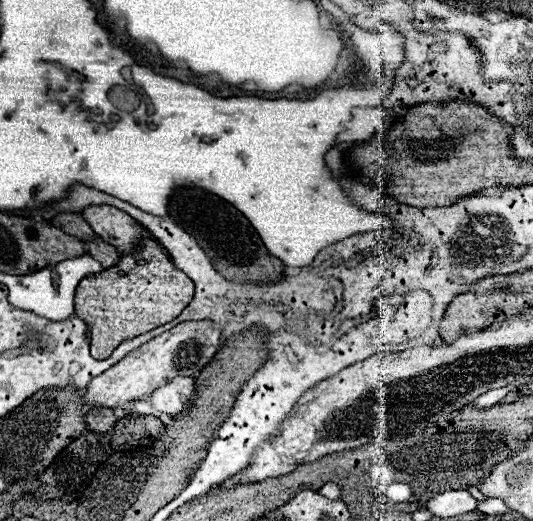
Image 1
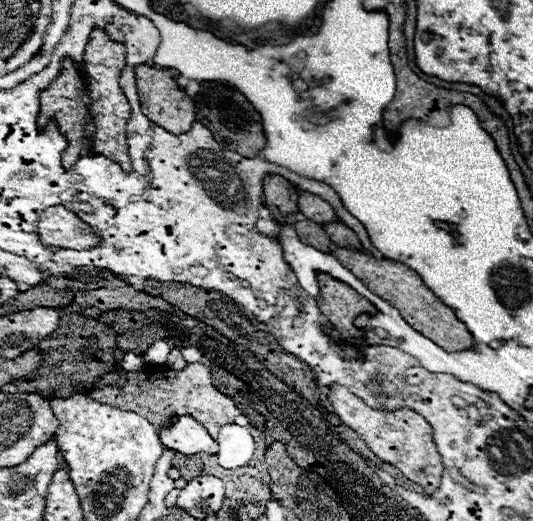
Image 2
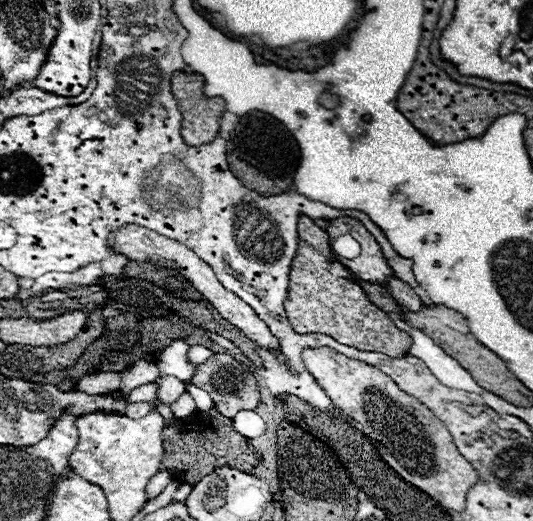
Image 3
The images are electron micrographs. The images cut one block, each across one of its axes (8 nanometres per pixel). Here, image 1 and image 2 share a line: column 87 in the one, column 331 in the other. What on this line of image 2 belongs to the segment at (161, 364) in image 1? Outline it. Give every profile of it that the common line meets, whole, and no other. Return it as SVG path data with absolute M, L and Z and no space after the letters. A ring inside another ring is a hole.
M338 384L330 386L328 398L334 408L332 412L348 428L352 428L380 460L396 466L406 478L420 484L426 492L432 492L440 486L444 468L442 468L440 454L438 454L434 438L432 438L432 426L420 414L416 414L412 410L396 410L396 412L372 410L358 396L354 396L348 388L338 386Z

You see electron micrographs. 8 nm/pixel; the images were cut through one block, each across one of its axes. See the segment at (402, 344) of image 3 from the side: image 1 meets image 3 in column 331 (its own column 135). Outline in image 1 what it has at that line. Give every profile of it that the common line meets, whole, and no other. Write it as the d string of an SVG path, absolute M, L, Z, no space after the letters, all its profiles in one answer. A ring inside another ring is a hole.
M144 236L132 252L122 254L120 262L108 270L86 276L76 290L76 314L90 328L92 356L108 358L120 342L172 322L192 300L194 284L178 270L164 248Z

